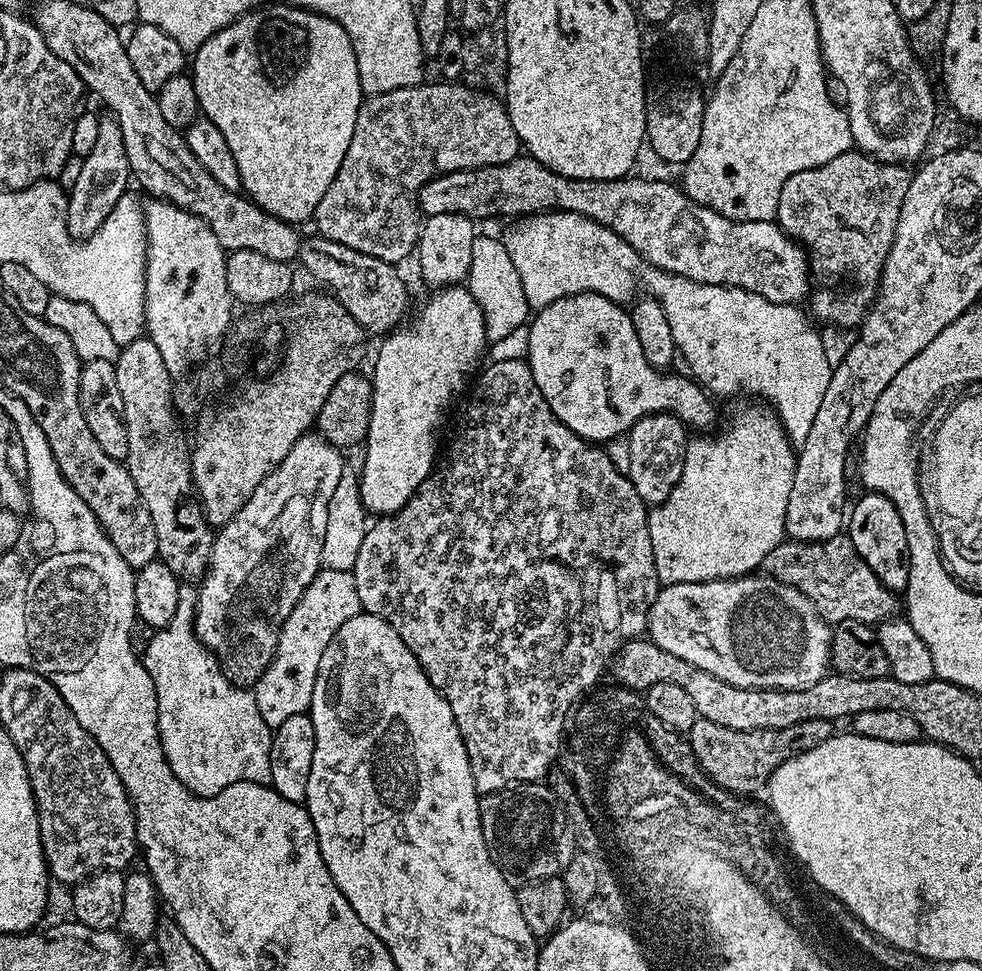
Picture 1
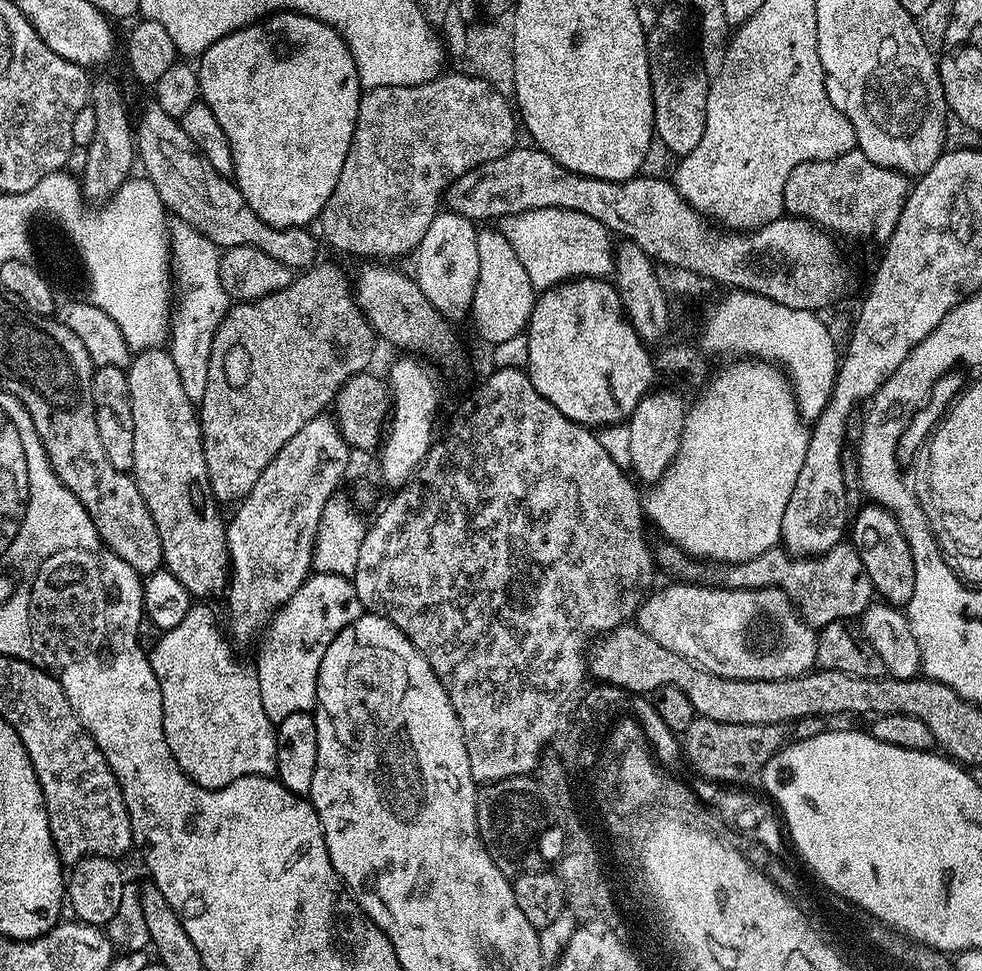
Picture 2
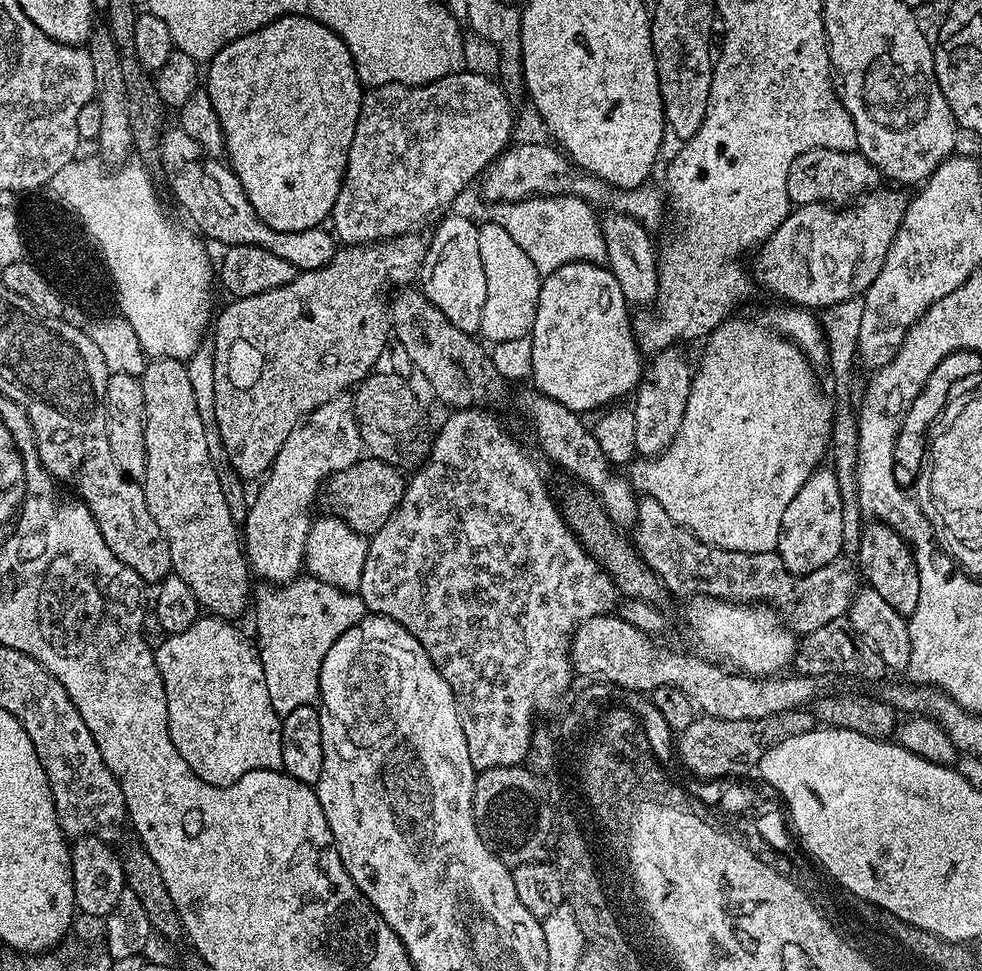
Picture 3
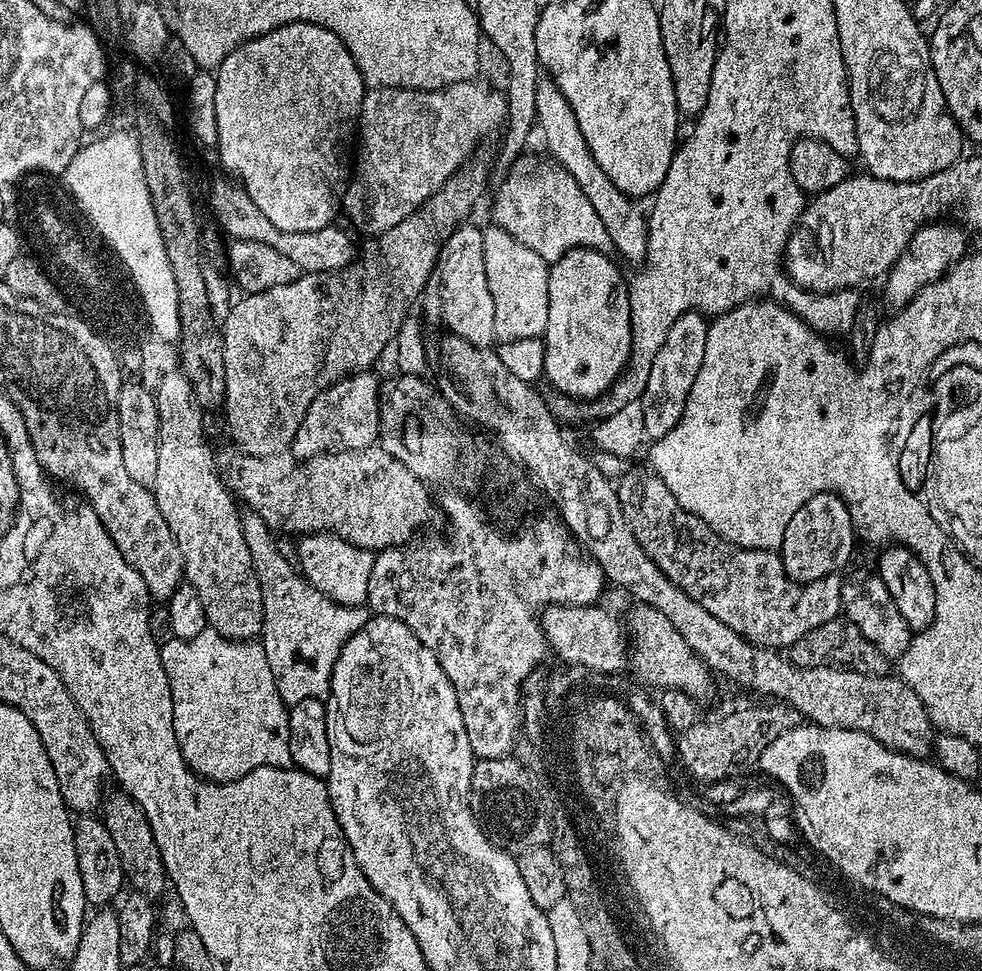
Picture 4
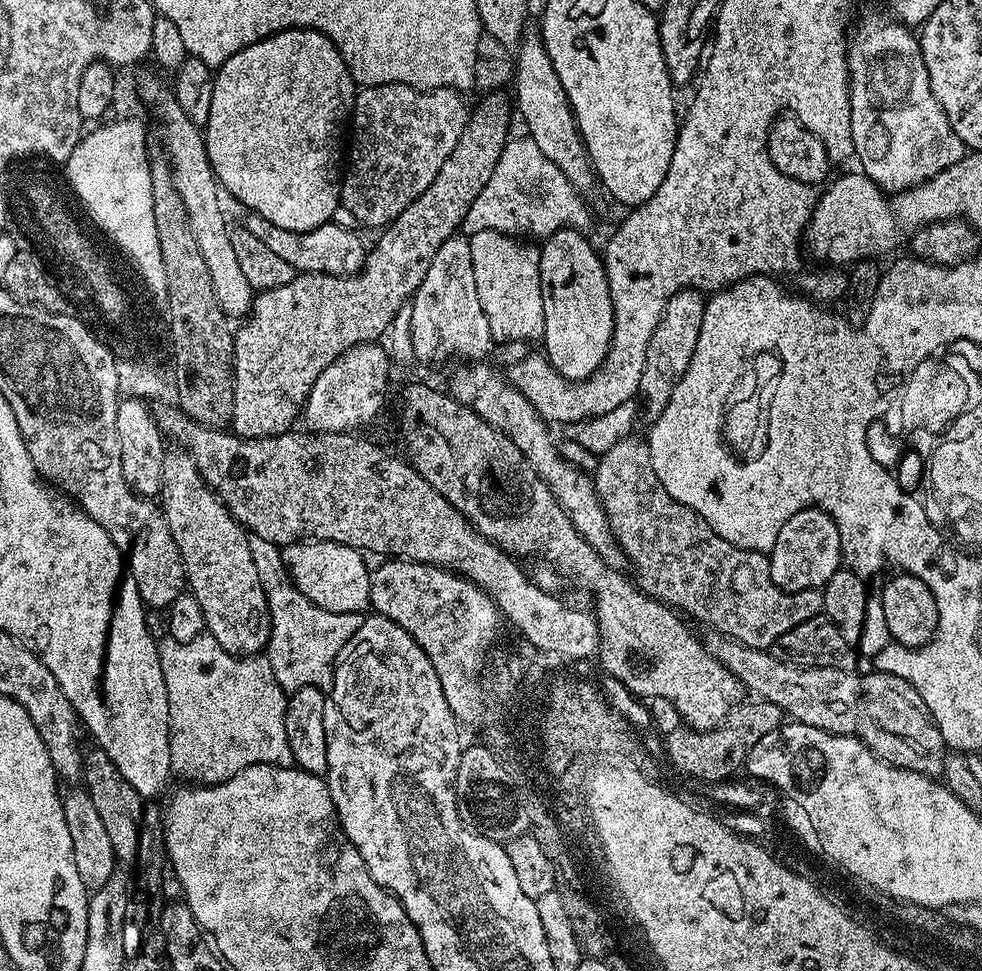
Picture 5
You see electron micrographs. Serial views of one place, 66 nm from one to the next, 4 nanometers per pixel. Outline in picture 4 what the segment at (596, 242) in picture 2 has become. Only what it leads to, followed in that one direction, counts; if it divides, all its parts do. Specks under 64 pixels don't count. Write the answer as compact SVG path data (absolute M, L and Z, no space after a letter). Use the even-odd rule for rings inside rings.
M548 164L538 165L536 172L528 172L525 176L506 177L492 200L495 227L509 232L545 262L557 260L569 248L577 247L578 240L572 228L587 229L592 215L586 195L571 174L564 168Z

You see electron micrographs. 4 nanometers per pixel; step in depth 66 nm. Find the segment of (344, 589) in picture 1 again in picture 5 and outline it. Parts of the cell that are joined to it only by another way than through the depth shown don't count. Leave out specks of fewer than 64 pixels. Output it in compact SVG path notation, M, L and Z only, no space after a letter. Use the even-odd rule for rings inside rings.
M249 535L248 545L258 566L258 578L268 596L268 617L272 619L272 632L268 635L266 655L280 687L294 693L302 687L323 689L331 685L334 665L344 644L360 628L359 612L331 612L310 602L292 585L284 567L279 547L266 538Z

